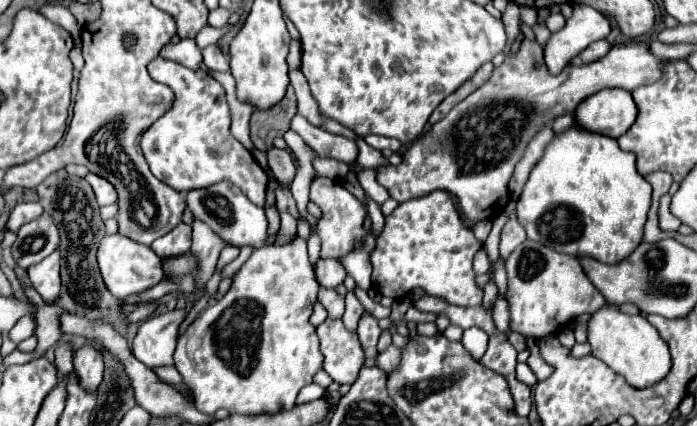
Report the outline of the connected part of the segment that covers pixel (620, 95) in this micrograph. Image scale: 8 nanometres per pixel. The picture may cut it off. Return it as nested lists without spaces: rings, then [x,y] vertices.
[[[605,88],[583,100],[575,110],[575,122],[603,136],[619,138],[637,118],[637,106],[629,90]]]

